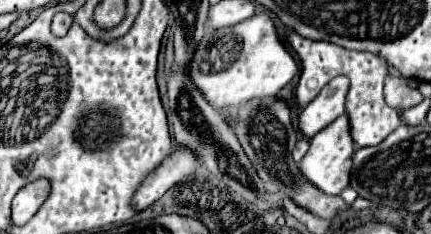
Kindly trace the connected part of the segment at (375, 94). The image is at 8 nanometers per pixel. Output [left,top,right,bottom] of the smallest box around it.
[285,32,401,148]

